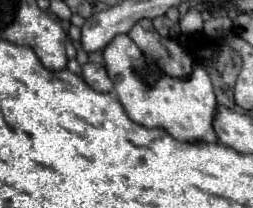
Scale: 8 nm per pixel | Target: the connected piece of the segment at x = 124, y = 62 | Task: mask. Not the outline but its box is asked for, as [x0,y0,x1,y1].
[104,34,218,142]

